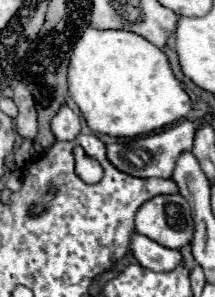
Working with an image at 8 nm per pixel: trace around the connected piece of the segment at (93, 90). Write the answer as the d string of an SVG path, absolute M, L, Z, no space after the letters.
M87 28L73 48L67 79L71 98L97 134L135 138L165 128L191 110L191 100L173 76L165 52L127 30Z

